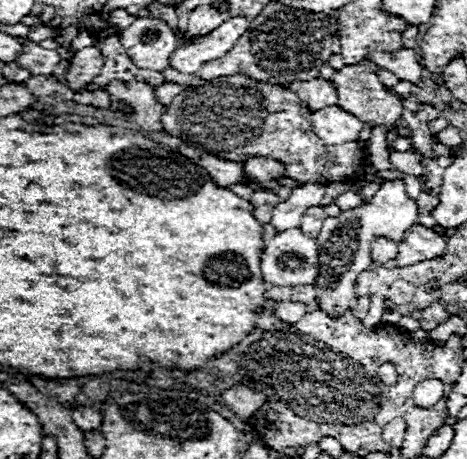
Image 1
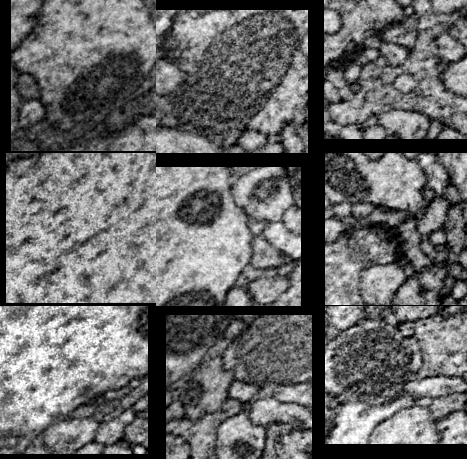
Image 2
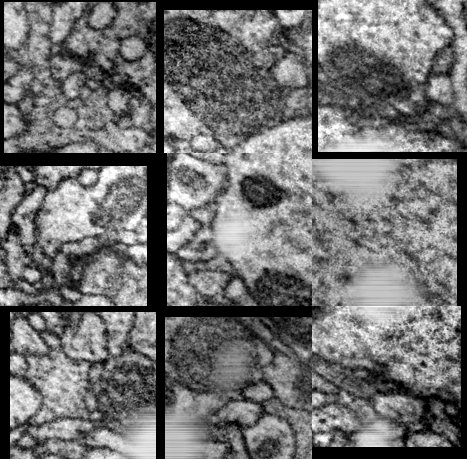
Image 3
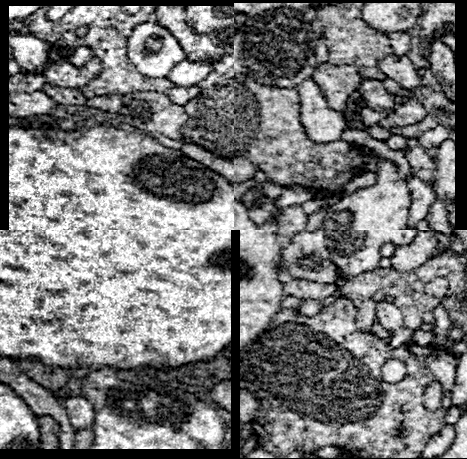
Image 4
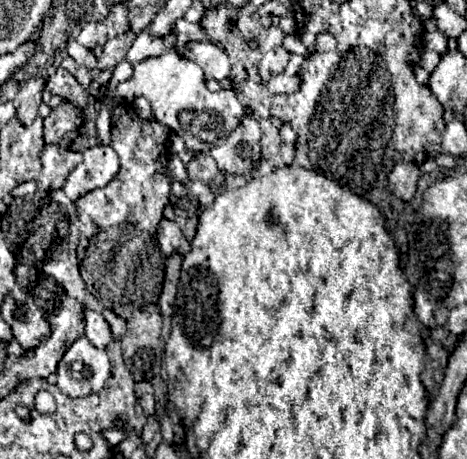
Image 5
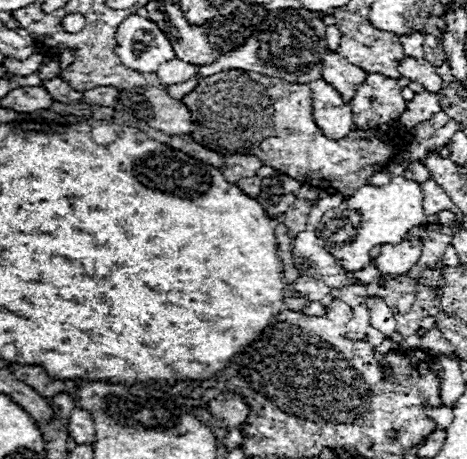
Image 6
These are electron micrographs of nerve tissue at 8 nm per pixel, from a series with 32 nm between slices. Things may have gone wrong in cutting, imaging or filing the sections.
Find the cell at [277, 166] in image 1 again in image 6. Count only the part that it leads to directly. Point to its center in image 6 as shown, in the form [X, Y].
[238, 167]

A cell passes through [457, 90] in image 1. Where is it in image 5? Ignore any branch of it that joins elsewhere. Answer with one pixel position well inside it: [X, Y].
[2, 69]

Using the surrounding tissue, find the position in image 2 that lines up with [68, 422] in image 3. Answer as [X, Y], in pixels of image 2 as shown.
[440, 380]

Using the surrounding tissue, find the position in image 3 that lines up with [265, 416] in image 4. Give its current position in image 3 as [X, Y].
[272, 52]

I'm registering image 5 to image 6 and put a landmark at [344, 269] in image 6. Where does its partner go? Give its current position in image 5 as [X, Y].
[239, 112]

